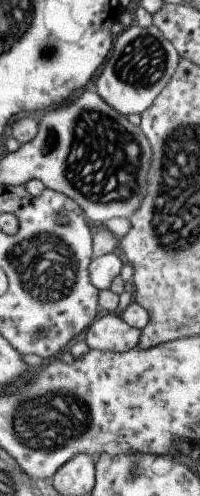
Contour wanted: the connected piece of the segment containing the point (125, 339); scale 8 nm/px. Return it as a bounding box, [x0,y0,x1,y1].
[86,313,141,352]

